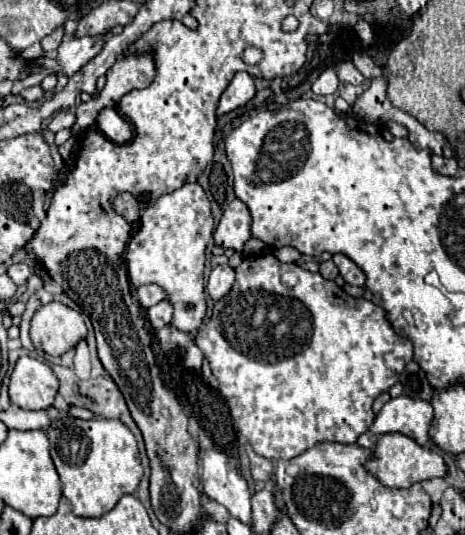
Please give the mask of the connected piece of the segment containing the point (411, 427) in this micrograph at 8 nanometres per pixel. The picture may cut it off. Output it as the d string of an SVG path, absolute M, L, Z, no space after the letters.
M409 396L391 398L381 412L375 416L369 432L375 436L399 432L413 438L417 444L427 446L429 424L433 420L433 408L425 400L415 400Z

